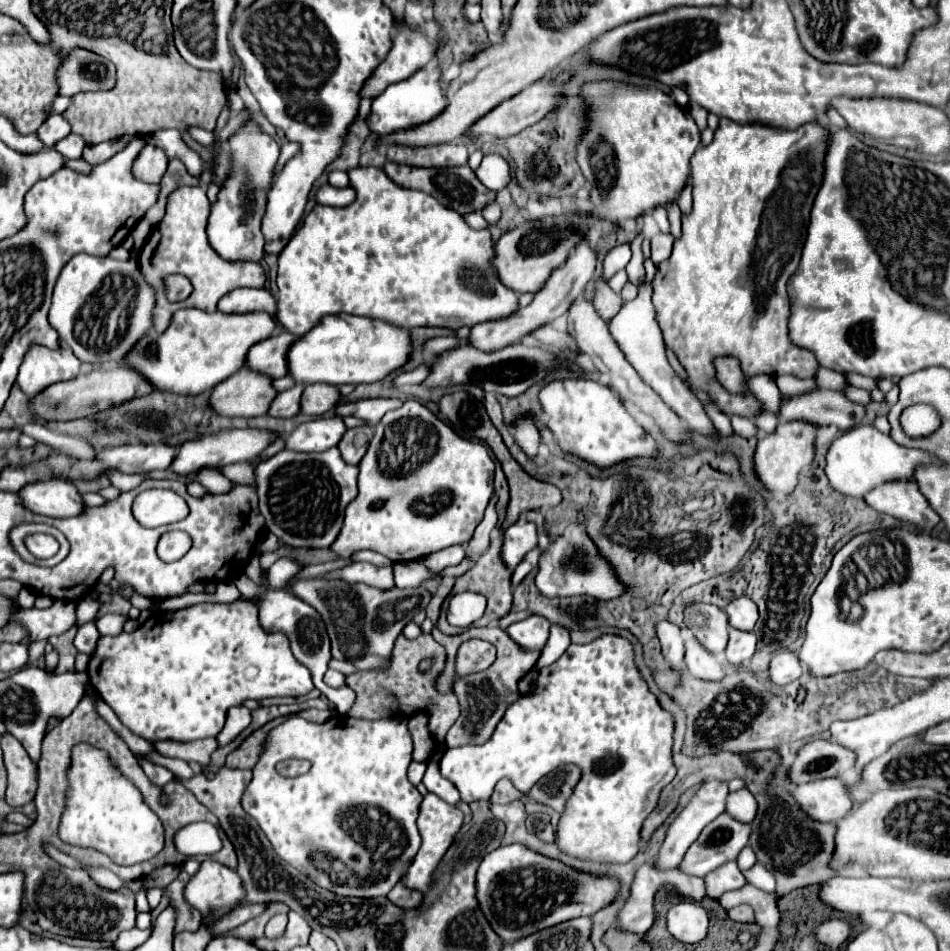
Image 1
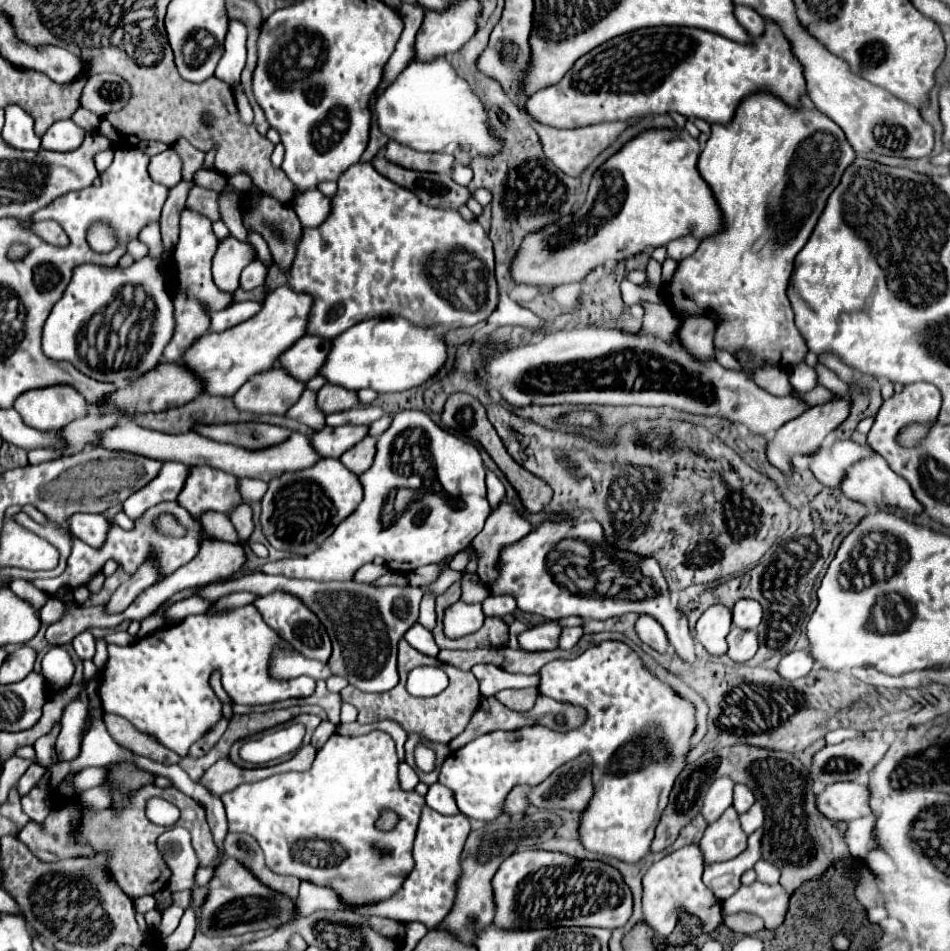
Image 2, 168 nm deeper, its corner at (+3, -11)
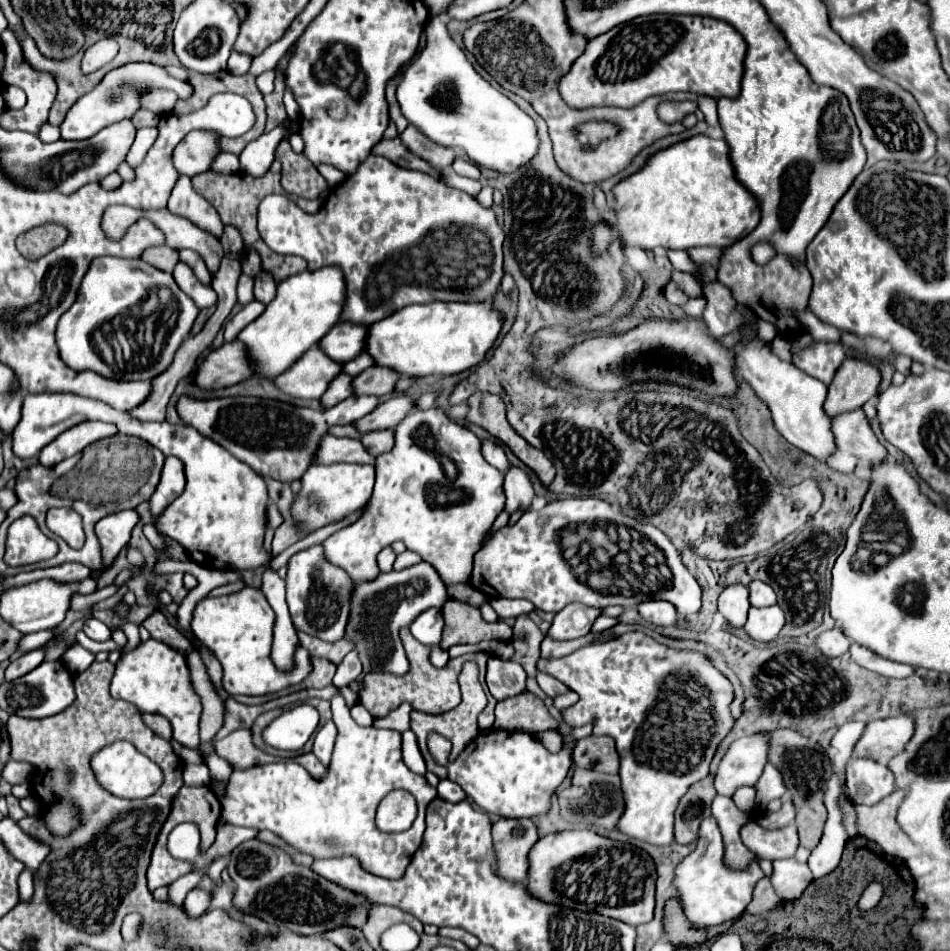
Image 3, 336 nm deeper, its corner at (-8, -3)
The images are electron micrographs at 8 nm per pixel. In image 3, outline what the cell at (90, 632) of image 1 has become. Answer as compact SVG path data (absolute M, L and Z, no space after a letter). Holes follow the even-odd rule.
M88 617L86 621L84 621L84 633L90 637L90 639L94 639L94 641L106 641L106 639L110 639L110 629L102 623L102 621L98 621L98 619L94 619L94 617Z

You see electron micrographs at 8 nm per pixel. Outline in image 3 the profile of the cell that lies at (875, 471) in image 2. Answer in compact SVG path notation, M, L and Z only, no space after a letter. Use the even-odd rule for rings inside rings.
M862 409L840 413L840 415L832 417L830 423L832 423L830 431L834 435L836 449L834 449L832 455L826 457L826 465L832 467L834 471L840 471L840 473L864 473L864 469L868 471L874 465L874 461L884 461L884 457L888 457L886 455L888 451L880 445L880 441L872 433L872 429L868 425L868 419L866 419Z

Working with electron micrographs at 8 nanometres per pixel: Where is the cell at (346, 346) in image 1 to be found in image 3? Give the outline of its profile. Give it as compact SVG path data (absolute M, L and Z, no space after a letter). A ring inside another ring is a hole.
M432 301L426 305L410 305L370 325L366 353L376 359L376 365L388 365L400 375L418 379L428 375L454 375L476 367L486 357L502 325L504 315L488 303Z

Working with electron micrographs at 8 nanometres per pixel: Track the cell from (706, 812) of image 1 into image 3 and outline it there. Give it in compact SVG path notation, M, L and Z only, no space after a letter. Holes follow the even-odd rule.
M756 733L750 737L736 739L730 745L714 777L714 789L718 791L718 795L732 797L738 787L756 785L764 771L764 765L768 763L768 751L768 733Z

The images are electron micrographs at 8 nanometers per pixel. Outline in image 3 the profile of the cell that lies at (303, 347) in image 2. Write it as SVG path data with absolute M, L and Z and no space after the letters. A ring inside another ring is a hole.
M344 321L344 323L336 325L320 341L320 347L334 361L346 363L366 351L366 337L368 337L368 325L356 325L356 323Z

